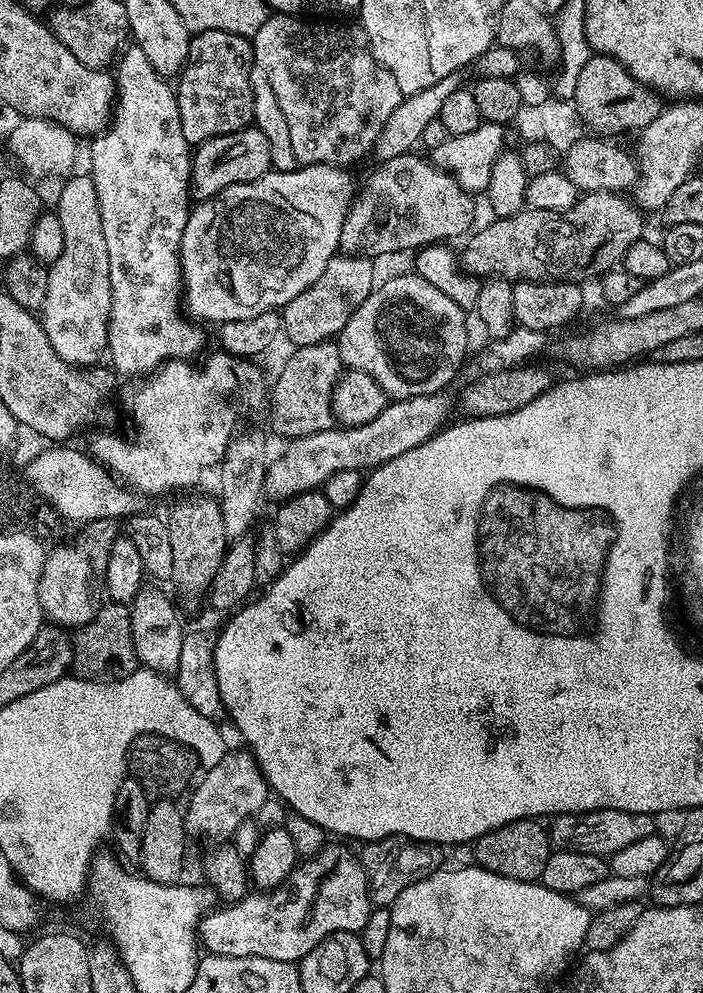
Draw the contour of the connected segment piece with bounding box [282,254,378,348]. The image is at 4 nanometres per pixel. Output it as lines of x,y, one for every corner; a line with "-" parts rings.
359,254
332,256
330,262
326,262
322,275
282,310
282,332
286,340
288,336
289,345
301,348
339,337
354,310
366,302
378,283
376,268
372,264
375,263
369,257

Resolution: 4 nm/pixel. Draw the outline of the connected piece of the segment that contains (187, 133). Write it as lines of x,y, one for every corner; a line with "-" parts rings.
206,30
205,32
195,33
189,42
189,56
186,58
184,67
178,75
178,81
180,81
180,85
177,83
174,88
176,101
178,102
178,114
182,122
182,134
190,146
205,144
206,141
215,136
225,136
231,132
240,132
243,128
247,128
253,123
256,107
254,106
254,94
252,93
252,42
249,37
230,34
226,30

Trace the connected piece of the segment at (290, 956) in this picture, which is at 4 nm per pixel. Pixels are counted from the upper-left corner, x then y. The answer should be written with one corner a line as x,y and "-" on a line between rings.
305,859
297,863
296,869
277,888
256,890
229,903
221,920
218,913
212,912
209,916
207,913
201,919
198,929
198,940
203,951
208,954
221,951
221,932
224,935
224,944
228,947
225,948
227,955
230,956
257,956
296,964
303,956
310,954
310,950
314,950
318,942
338,932
338,926
330,926
328,930
318,934
318,918
316,918
318,908
310,906
310,900
316,888
316,878
320,878
314,864
316,862

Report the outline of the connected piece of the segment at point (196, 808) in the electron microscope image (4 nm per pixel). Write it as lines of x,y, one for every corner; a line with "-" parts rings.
247,750
225,751
222,762
203,774
204,777
199,777
200,785
197,788
195,785
187,797
189,800
184,812
184,831
189,837
209,836
216,840
212,842
224,842
227,836
234,835
243,826
244,820
250,819
267,802
270,797
268,781
256,765
256,757

